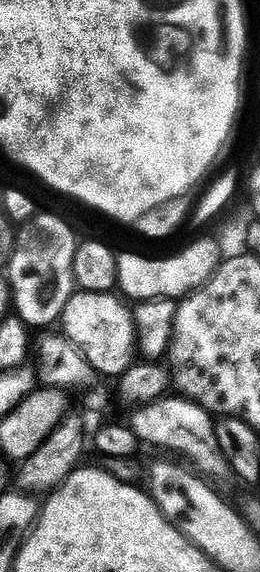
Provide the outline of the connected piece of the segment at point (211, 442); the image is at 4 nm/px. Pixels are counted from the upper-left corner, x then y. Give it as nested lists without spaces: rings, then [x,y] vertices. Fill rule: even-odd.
[[[166,395],[137,408],[138,411],[130,420],[134,436],[143,444],[146,442],[164,449],[178,451],[194,461],[199,466],[196,467],[201,474],[213,482],[232,479],[234,474],[228,458],[221,451],[215,428],[216,423],[209,410],[182,395],[175,396]]]

